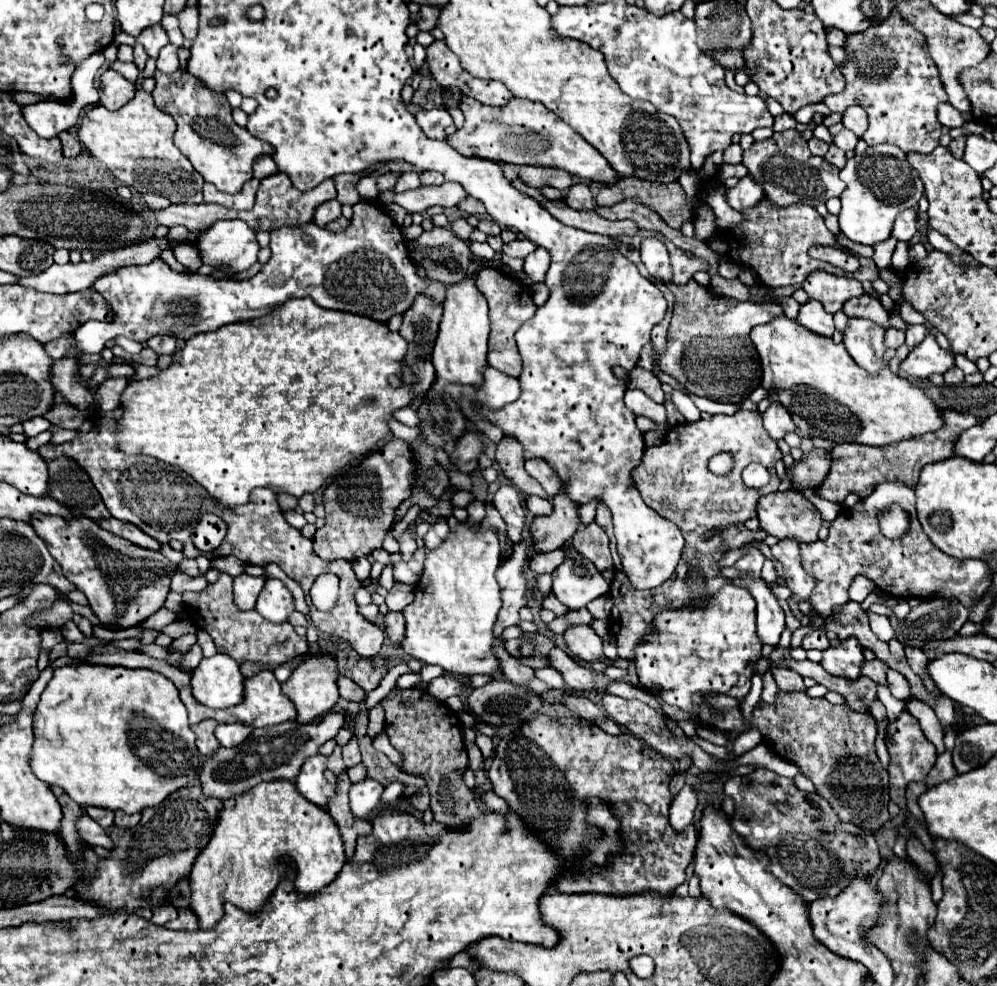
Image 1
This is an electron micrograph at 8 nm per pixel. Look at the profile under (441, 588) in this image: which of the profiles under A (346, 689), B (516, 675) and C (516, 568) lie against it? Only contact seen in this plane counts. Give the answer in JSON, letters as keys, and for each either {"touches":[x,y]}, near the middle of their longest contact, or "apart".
{"A":"apart","B":{"touches":[496,656]},"C":{"touches":[500,598]}}

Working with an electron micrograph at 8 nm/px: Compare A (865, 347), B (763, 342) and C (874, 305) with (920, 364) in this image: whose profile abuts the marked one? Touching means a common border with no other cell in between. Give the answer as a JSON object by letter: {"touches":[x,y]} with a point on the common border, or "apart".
{"A":"apart","B":{"touches":[906,376]},"C":"apart"}

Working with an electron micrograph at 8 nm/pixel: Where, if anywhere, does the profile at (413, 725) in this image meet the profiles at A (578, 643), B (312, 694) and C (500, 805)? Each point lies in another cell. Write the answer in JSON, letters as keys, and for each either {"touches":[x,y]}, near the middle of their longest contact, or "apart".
{"A":"apart","B":"apart","C":{"touches":[481,800]}}

